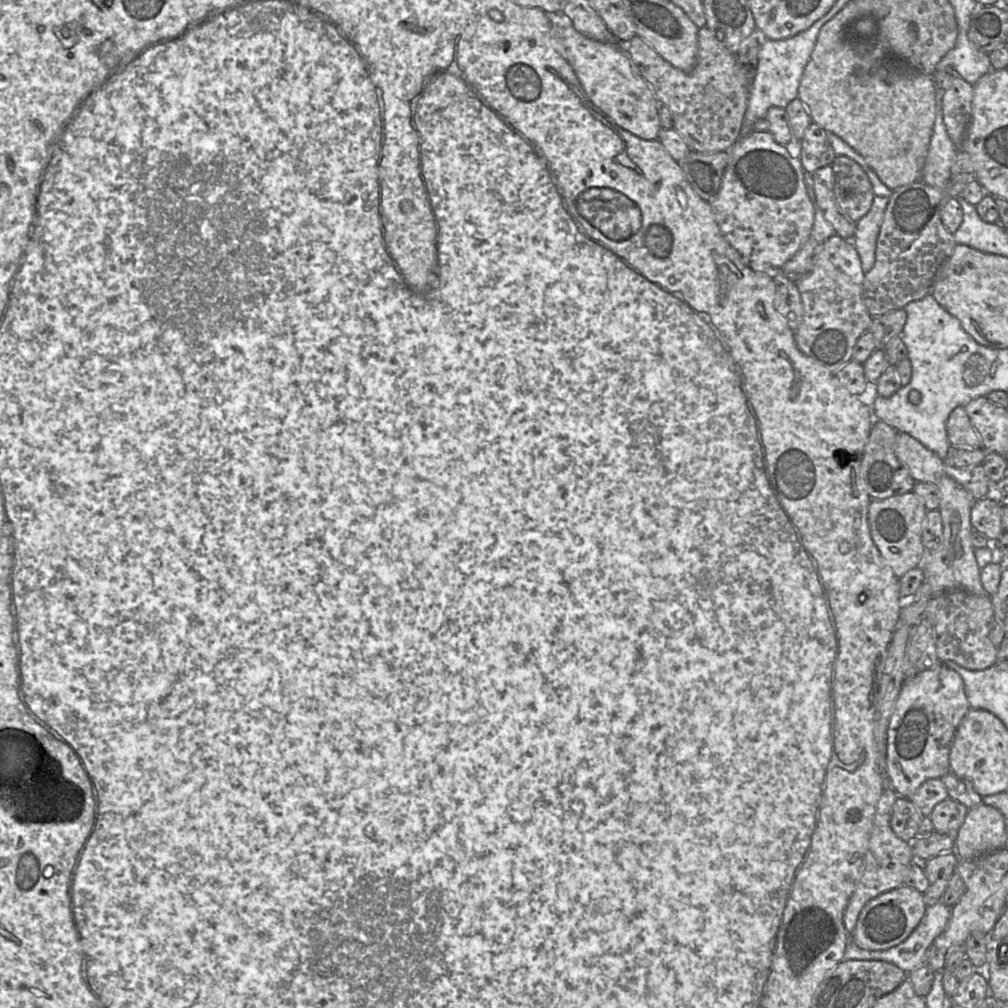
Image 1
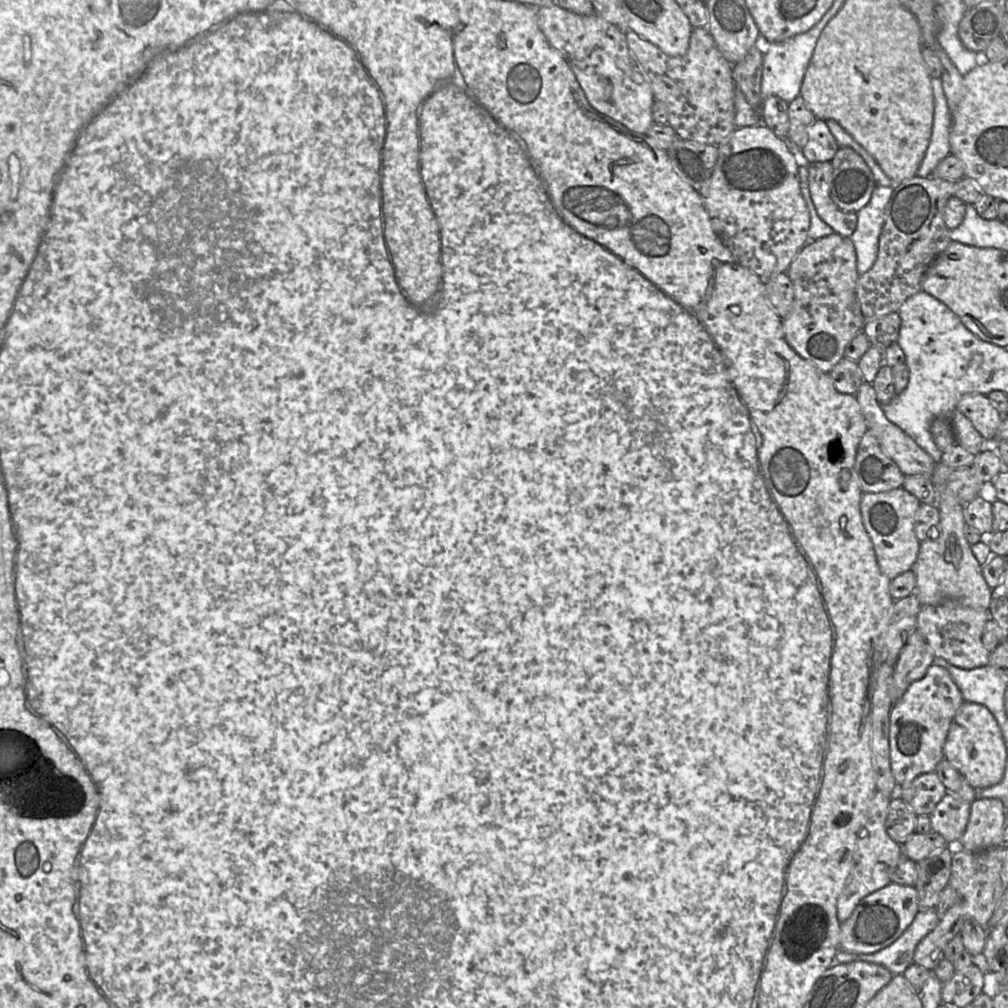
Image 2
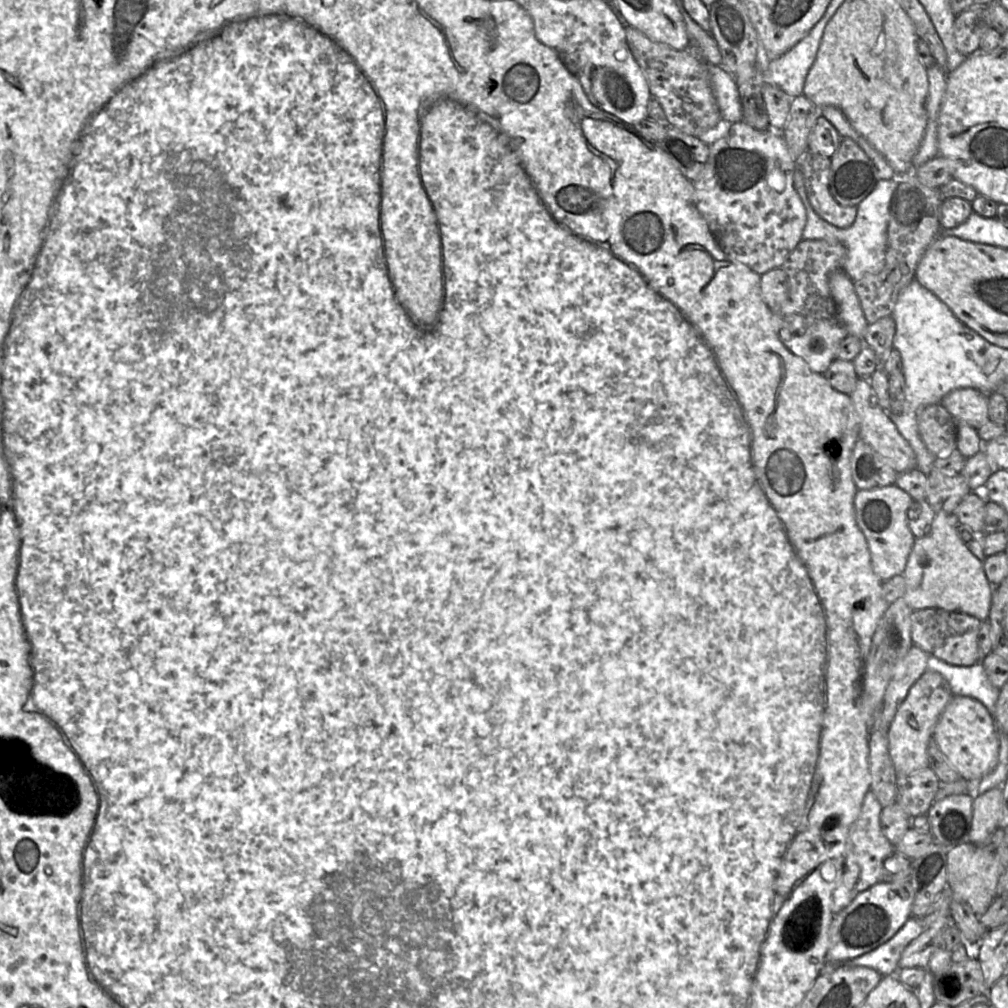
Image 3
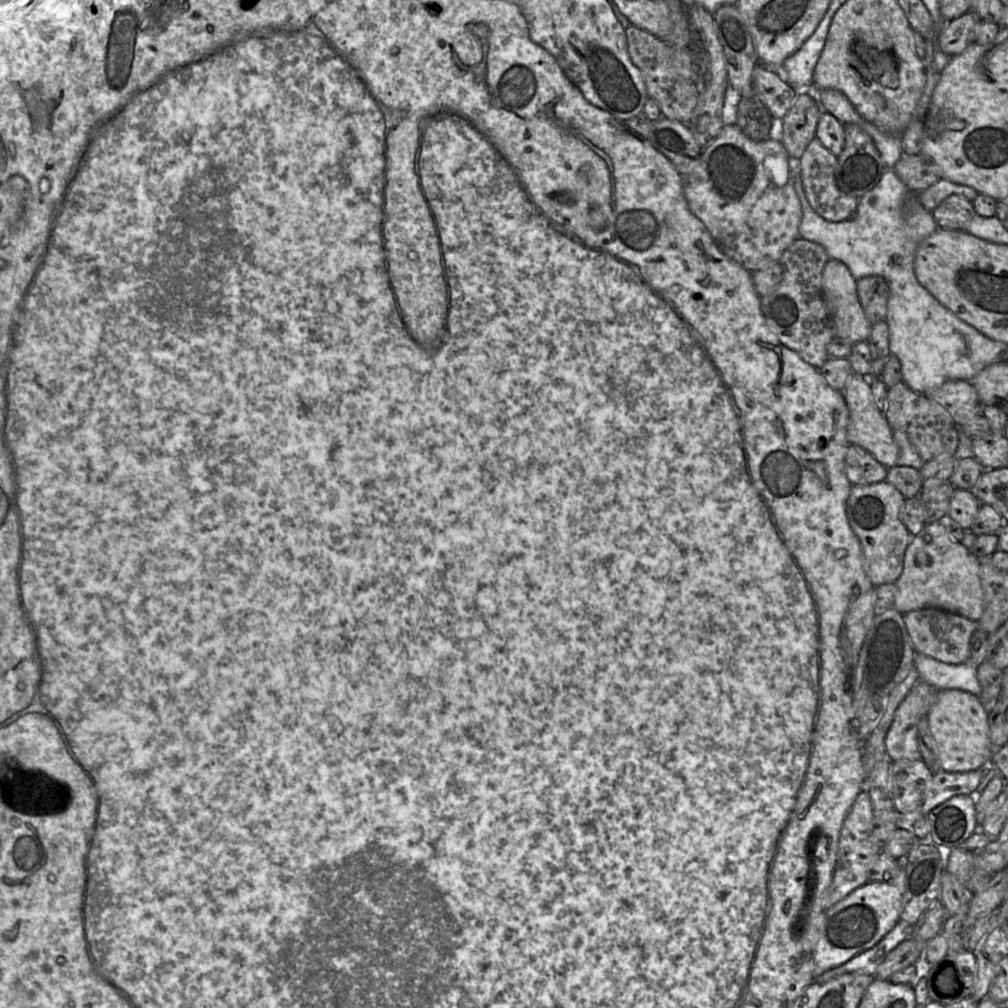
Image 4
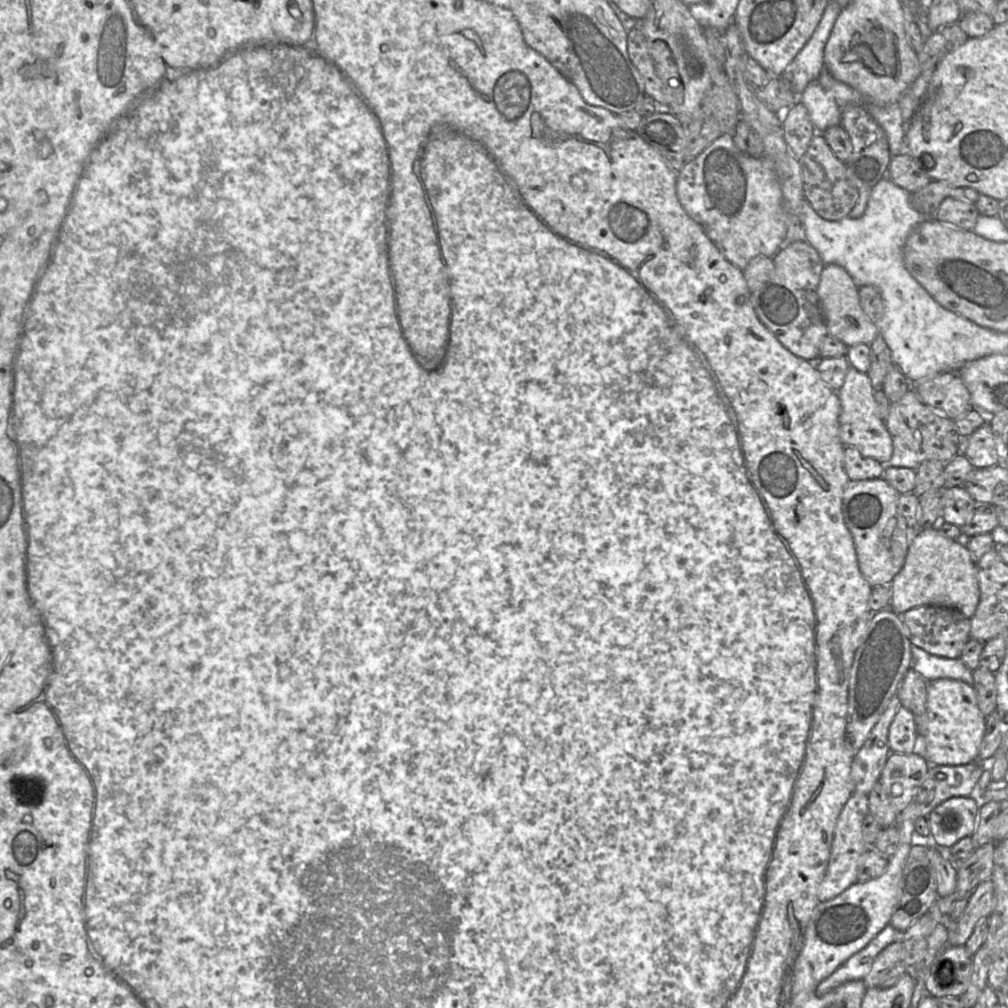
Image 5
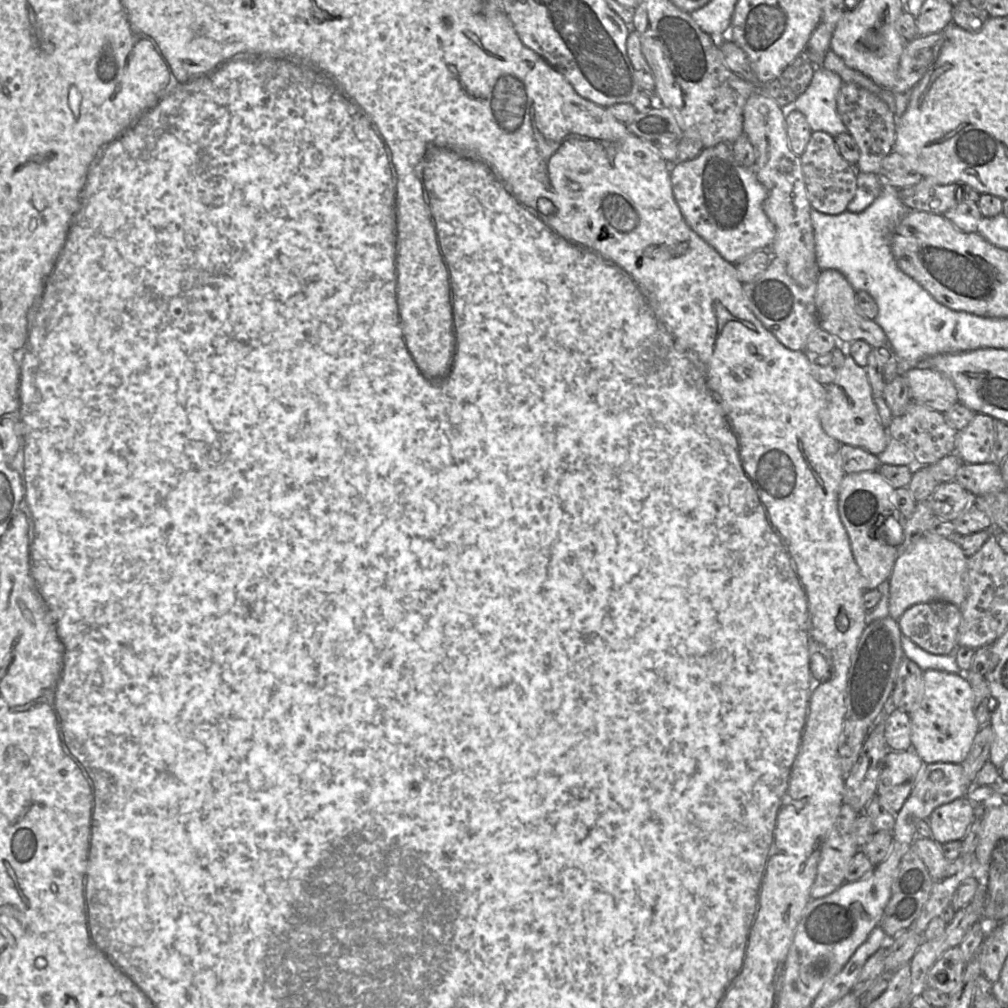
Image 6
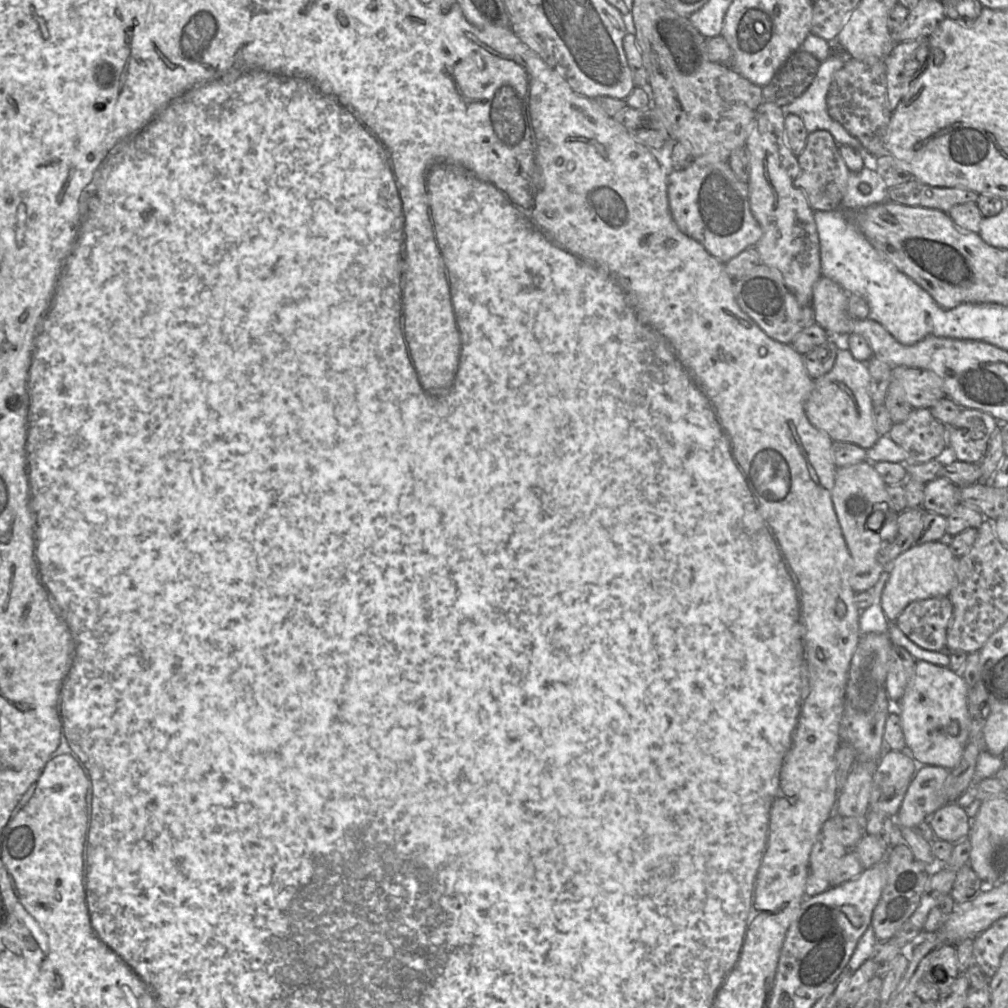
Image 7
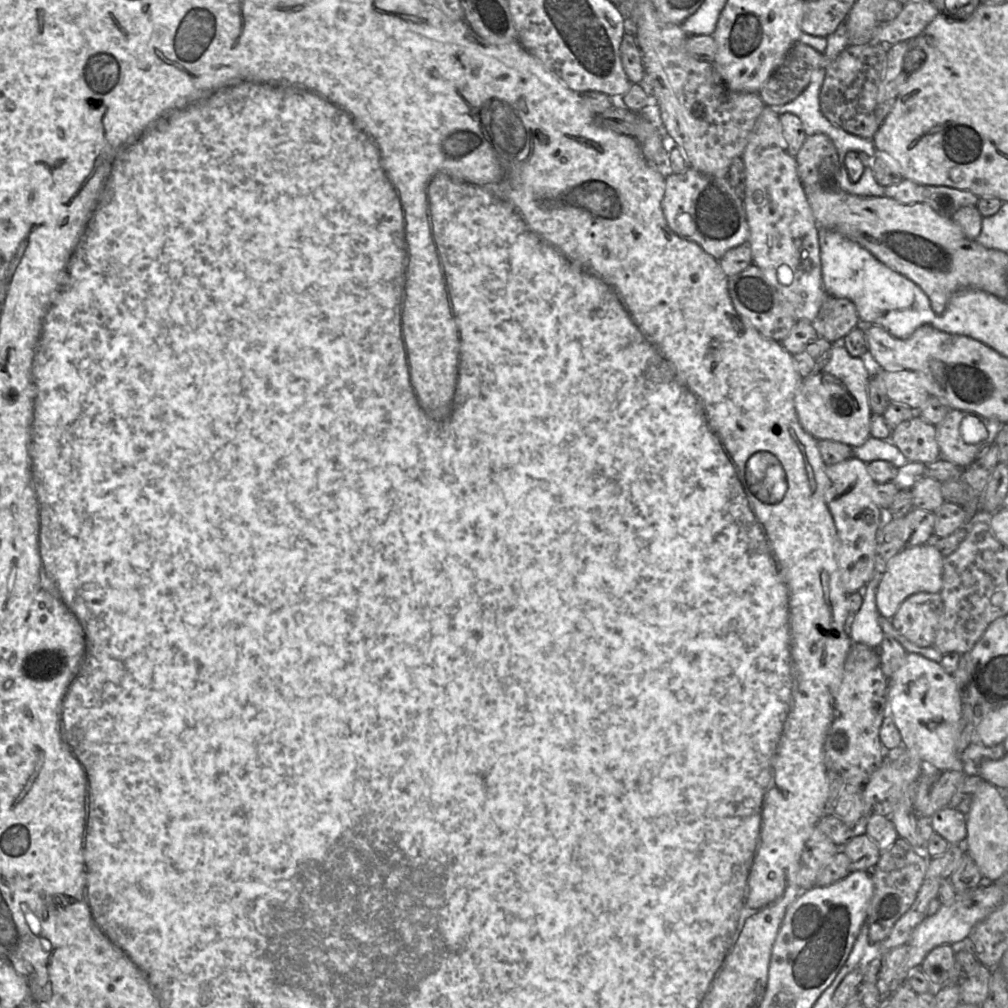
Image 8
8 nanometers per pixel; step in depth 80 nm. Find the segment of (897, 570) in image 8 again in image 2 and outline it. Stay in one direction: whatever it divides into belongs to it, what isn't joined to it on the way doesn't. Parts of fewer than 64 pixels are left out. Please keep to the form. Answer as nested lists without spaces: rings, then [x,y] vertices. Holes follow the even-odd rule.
[[[941,495],[937,501],[940,518],[939,537],[936,540],[920,542],[918,557],[911,570],[916,577],[914,594],[923,606],[958,601],[978,610],[989,609],[992,589],[985,582],[982,566],[965,538],[964,507],[953,496]]]

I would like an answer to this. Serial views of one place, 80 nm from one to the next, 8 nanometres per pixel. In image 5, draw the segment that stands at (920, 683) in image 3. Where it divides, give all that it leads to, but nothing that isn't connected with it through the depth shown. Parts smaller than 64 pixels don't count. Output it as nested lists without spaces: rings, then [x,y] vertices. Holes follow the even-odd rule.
[[[901,705],[889,727],[888,745],[891,752],[899,754],[915,753],[920,748],[914,716]]]

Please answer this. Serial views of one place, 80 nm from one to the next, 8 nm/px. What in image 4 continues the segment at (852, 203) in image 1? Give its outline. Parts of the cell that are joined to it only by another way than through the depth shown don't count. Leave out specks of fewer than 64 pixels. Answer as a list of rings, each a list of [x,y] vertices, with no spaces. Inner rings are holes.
[[[844,124],[844,147],[837,156],[835,179],[839,190],[860,199],[888,168],[871,136],[860,126]]]

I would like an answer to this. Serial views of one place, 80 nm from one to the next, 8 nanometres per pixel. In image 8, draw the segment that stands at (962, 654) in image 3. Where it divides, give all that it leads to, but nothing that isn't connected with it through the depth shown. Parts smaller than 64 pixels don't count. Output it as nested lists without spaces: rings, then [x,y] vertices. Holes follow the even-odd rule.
[[[918,592],[906,598],[890,619],[893,627],[919,647],[932,647],[944,612],[940,593]]]

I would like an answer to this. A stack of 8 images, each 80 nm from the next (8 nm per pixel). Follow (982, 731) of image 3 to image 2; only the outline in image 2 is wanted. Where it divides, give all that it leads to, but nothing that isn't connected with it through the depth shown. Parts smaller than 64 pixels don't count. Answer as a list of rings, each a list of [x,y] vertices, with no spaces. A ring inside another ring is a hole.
[[[964,701],[954,716],[943,748],[944,757],[974,789],[998,784],[1005,772],[1007,749],[1002,731],[983,705]]]

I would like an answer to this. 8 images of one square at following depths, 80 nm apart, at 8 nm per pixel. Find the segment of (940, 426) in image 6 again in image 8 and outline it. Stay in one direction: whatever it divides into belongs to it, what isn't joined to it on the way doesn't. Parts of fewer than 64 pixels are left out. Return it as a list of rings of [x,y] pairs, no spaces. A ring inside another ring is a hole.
[[[917,412],[892,429],[890,437],[908,461],[925,464],[941,457],[935,425],[924,420]]]

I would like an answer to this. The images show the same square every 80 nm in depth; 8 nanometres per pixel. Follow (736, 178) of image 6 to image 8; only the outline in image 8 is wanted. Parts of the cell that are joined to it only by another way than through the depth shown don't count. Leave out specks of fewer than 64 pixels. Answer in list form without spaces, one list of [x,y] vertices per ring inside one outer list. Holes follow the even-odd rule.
[[[689,168],[681,174],[667,173],[662,210],[670,229],[677,235],[697,243],[717,260],[749,238],[743,198],[729,185],[727,178],[718,178]]]

